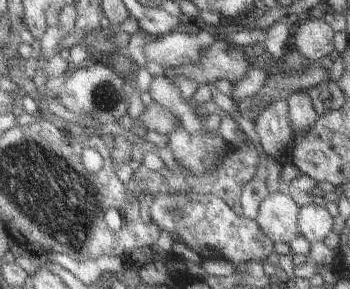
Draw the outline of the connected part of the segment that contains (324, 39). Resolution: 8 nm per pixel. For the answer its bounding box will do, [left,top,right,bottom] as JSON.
[294,18,333,62]

